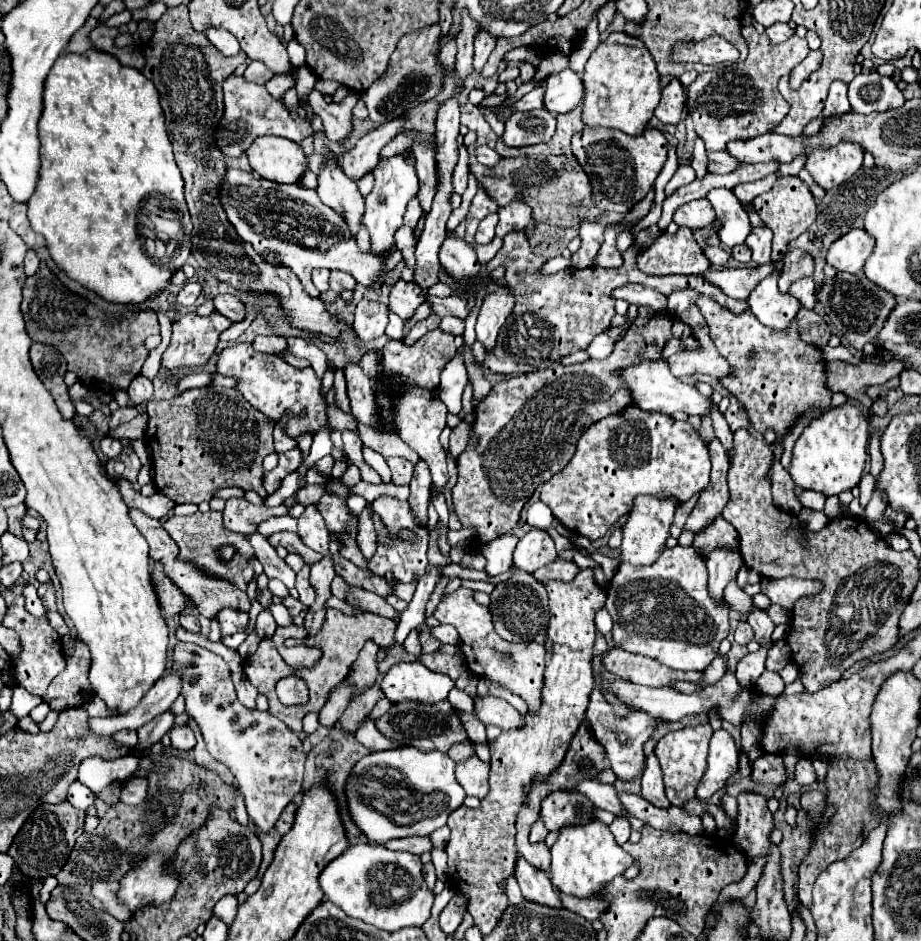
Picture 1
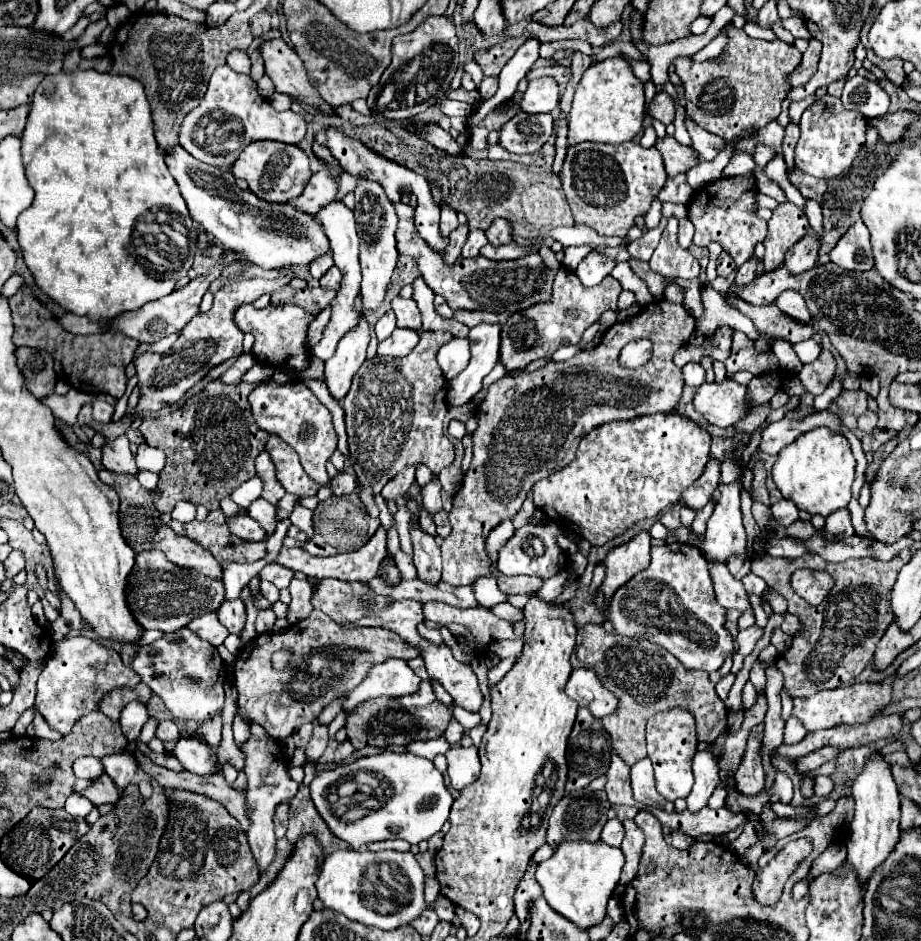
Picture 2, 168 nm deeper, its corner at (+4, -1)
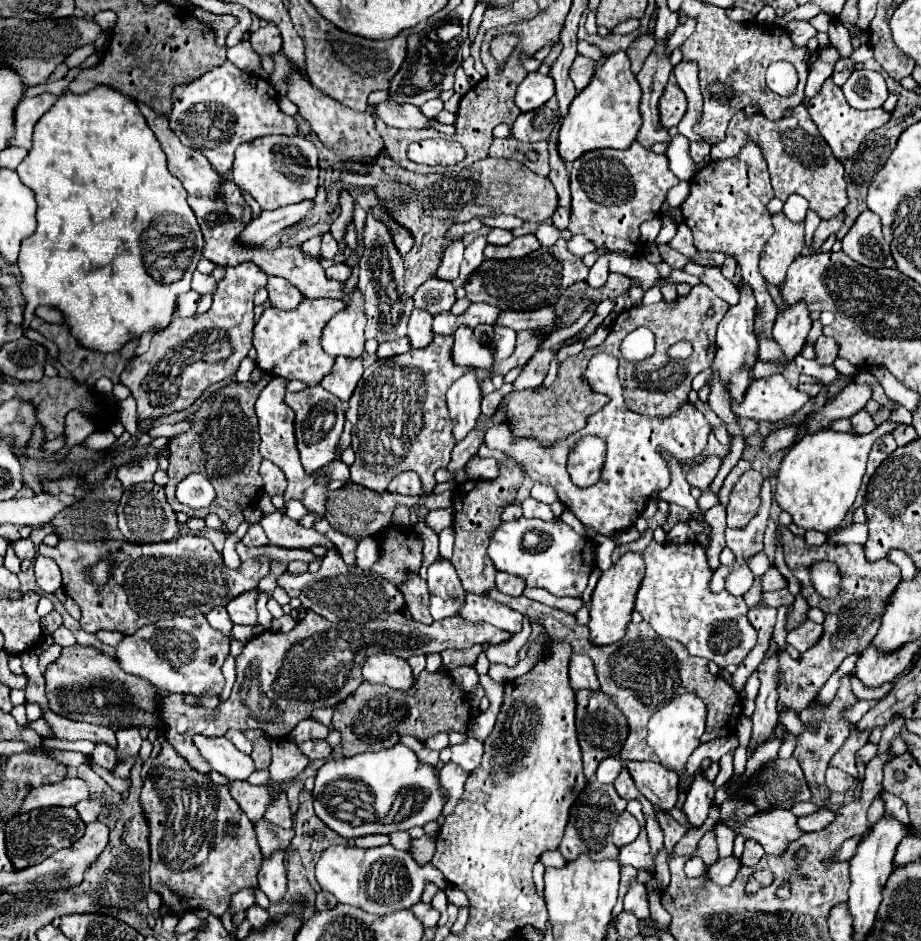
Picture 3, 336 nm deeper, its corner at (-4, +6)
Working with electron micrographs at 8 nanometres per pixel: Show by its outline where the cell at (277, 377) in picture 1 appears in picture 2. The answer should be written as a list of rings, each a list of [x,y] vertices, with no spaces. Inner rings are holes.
[[[264,379],[250,391],[248,401],[258,427],[292,445],[308,477],[318,485],[326,485],[330,481],[326,461],[336,451],[338,437],[332,425],[332,413],[318,401],[318,397],[302,381],[288,381],[282,385],[274,379]]]

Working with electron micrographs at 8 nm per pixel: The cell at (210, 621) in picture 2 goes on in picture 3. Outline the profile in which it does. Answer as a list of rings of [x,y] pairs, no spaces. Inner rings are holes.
[[[216,606],[216,608],[212,608],[212,610],[206,614],[206,618],[208,618],[210,626],[214,626],[216,630],[224,632],[226,636],[230,634],[232,620],[230,620],[230,616],[228,616],[228,610],[226,610],[226,606]]]

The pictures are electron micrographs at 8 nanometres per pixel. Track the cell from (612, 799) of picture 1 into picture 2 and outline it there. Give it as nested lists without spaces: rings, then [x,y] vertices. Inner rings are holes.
[[[624,819],[622,821],[624,829],[626,829],[626,839],[622,841],[622,853],[626,857],[626,865],[622,869],[622,877],[620,883],[626,885],[630,883],[630,879],[634,879],[636,871],[638,871],[638,863],[640,863],[640,855],[642,855],[642,845],[644,845],[644,835],[642,831],[636,827],[636,823],[632,819]]]

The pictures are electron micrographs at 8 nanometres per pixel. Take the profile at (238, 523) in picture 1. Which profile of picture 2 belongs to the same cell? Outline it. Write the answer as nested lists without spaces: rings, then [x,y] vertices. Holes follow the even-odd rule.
[[[248,511],[228,517],[226,523],[228,523],[230,533],[238,535],[240,539],[246,539],[246,541],[264,541],[266,539],[266,531],[262,529],[262,525],[256,519],[252,519],[248,515]]]

